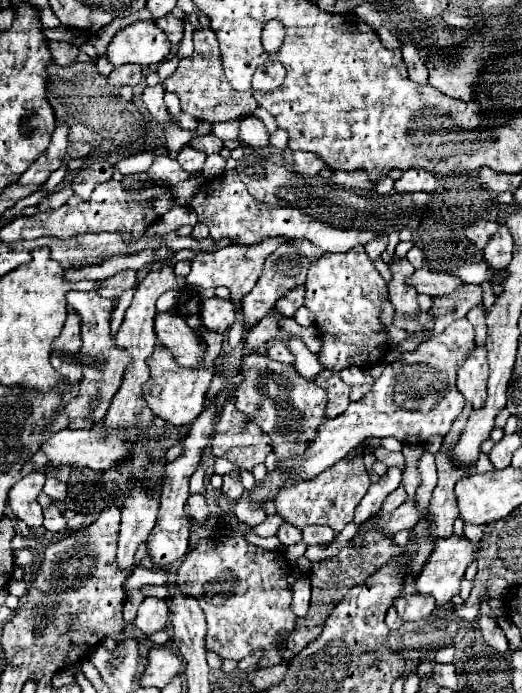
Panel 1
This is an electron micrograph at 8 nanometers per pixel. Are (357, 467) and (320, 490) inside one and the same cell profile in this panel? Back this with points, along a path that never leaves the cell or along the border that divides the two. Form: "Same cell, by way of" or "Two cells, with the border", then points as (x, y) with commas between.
Same cell, by way of (321, 490)

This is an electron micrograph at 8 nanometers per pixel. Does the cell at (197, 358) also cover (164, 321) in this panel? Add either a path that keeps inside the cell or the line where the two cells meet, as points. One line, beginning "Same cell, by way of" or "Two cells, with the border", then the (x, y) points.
Same cell, by way of (183, 336)

